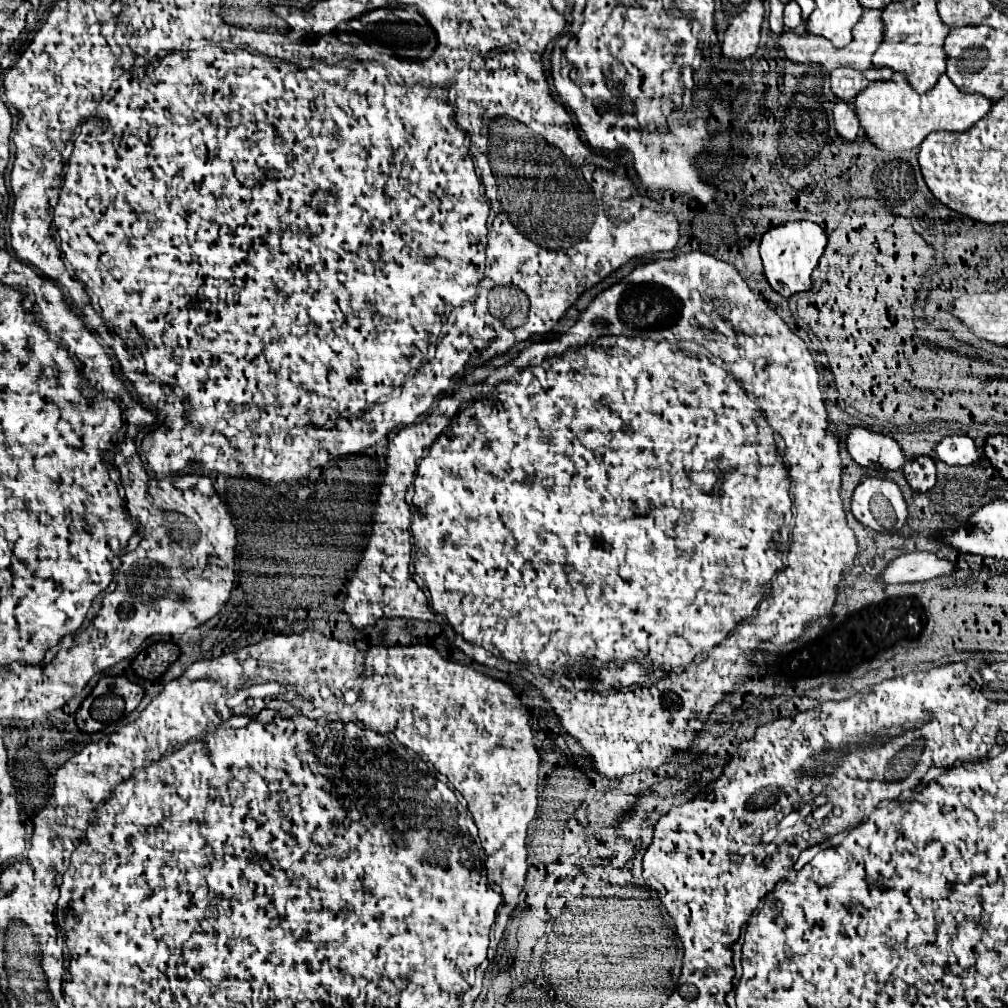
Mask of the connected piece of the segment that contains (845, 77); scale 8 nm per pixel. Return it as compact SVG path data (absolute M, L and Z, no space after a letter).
M839 67L831 73L831 91L839 101L853 103L855 97L863 89L867 89L871 83L889 81L891 75L893 75L893 71L887 71L887 69L875 71L875 67L871 67L867 71L851 71L849 67Z

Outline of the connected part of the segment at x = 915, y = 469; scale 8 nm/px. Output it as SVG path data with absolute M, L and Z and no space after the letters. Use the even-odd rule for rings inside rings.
M917 457L909 463L905 463L903 471L905 471L905 477L907 477L909 485L919 493L925 493L925 491L933 489L935 483L937 483L935 461L929 459L929 457Z

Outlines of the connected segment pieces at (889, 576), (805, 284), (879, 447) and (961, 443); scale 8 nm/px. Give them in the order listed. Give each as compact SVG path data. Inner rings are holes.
M909 553L893 559L881 575L881 583L917 583L937 577L949 577L955 565L949 559L939 559L935 553Z
M793 221L769 229L761 239L761 259L769 285L783 297L811 289L811 273L827 245L825 231L811 221Z
M863 427L849 431L847 451L861 467L873 471L899 471L905 463L905 455L895 439Z
M943 437L935 447L937 457L947 465L979 465L983 455L969 437Z

